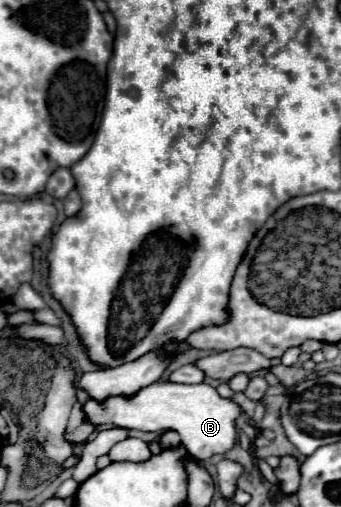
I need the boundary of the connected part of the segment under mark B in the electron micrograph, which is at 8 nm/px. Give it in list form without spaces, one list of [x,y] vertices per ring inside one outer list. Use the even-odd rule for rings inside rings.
[[[152,383],[144,389],[140,389],[132,399],[124,397],[110,397],[106,403],[98,403],[94,399],[88,399],[84,405],[84,411],[88,415],[88,421],[98,423],[114,423],[124,429],[138,429],[138,431],[178,431],[182,445],[186,451],[198,459],[210,459],[212,455],[224,455],[228,453],[236,441],[236,419],[242,413],[242,407],[232,401],[218,395],[218,391],[208,383],[198,385],[180,385],[180,383]]]

